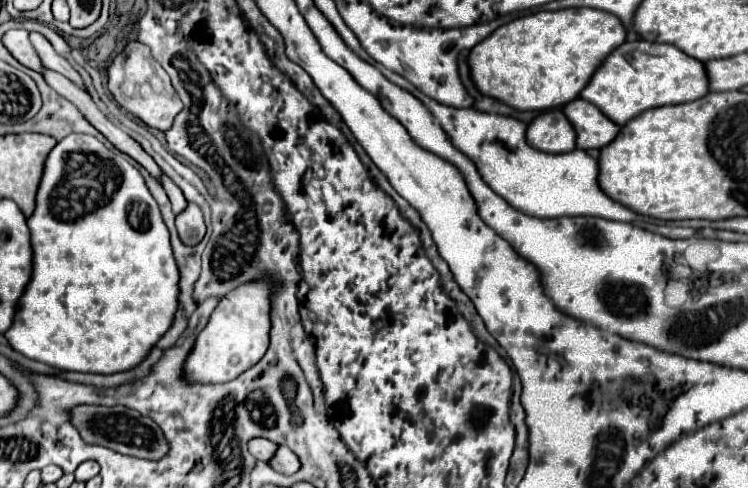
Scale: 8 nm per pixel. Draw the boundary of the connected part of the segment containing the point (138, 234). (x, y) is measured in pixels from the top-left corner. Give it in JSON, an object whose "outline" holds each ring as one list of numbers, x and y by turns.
{"outline":[[72,133,66,139,58,141,56,149,52,149,50,157,46,159,46,173,44,173,42,185,38,189,36,211,28,219,28,227,32,233,34,269,32,269,32,279,30,279,30,283,28,283,28,287,18,303,18,315,14,317,14,325,6,331,6,339,8,339,10,347,28,359,46,363,46,365,60,369,60,371,112,375,118,371,130,371,130,369,138,367,148,357,148,353,158,343,158,339,170,329,170,325,174,321,174,313,178,309,178,295,180,295,180,285,178,285,180,273,178,273,174,253,172,253,170,233,162,221,160,207,158,207,156,199,150,195,140,171,132,163,128,163,124,157,110,151,96,137,84,135,84,133]]}

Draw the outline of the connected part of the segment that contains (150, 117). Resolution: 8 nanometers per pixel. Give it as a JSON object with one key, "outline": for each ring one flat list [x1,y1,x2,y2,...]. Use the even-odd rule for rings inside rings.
{"outline":[[140,41,128,43,126,49,108,67,108,89,122,109,126,109,128,113,134,113,148,127,154,127,160,131,168,131,174,123,174,117,182,111,182,101,174,91,170,77,152,59,150,47]]}

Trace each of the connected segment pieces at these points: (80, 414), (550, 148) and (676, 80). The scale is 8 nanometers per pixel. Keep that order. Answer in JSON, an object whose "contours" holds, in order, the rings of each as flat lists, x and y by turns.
{"contours":[[[78,405,76,409,72,409,72,423,76,429,80,429,80,435,86,443,102,445,102,447,108,447,122,455,158,461,158,459,166,457,170,451,170,445,162,433,162,429,150,417,144,417,138,411,122,407,122,405,116,405,116,407]],[[560,109,538,115,530,123,526,137,532,147,546,153,564,153,576,149,574,125]],[[634,41,620,45,606,57,580,97,594,103,614,123,626,125,630,119,648,109,688,103,704,97,710,93,710,81,706,77,704,63,682,53,678,47,668,43]]]}

